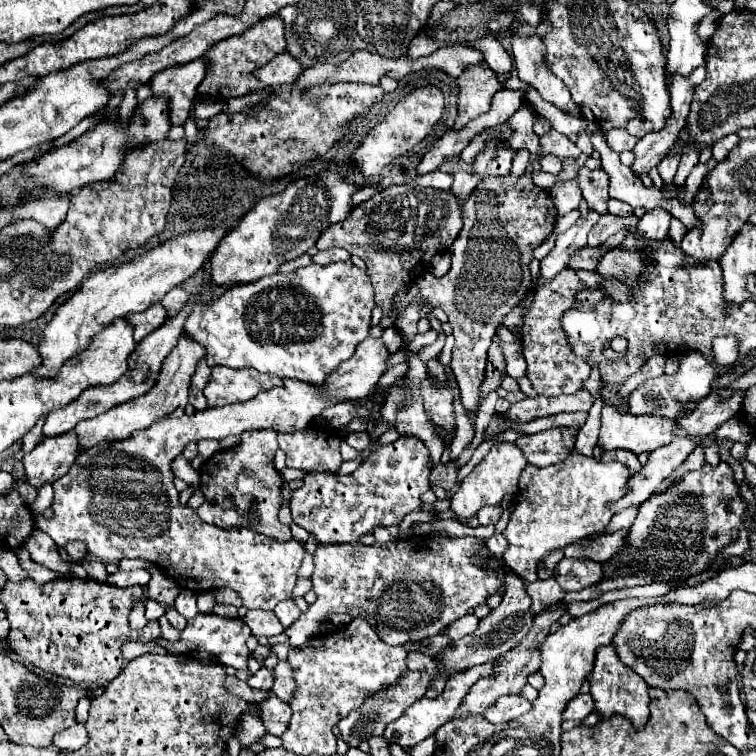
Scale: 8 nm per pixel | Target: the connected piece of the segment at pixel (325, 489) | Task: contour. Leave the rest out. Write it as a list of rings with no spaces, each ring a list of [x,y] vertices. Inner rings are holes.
[[[401,436],[393,444],[387,444],[373,452],[353,474],[349,476],[331,476],[309,472],[303,478],[303,488],[295,490],[291,496],[291,514],[293,522],[305,528],[319,544],[343,544],[343,542],[357,542],[361,536],[373,532],[377,526],[399,526],[405,514],[419,510],[421,494],[429,490],[429,470],[431,470],[431,456],[427,446],[415,436]]]

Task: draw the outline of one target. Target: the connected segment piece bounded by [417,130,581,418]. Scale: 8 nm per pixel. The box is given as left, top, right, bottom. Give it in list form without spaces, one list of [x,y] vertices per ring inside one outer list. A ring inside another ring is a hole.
[[[549,130],[539,138],[539,154],[527,164],[523,176],[503,176],[503,178],[485,178],[471,192],[463,204],[463,230],[451,246],[453,266],[451,270],[437,278],[431,272],[425,272],[417,278],[421,296],[433,306],[441,308],[449,316],[453,328],[455,346],[451,358],[451,370],[457,378],[461,404],[467,410],[467,416],[475,416],[479,408],[479,386],[485,378],[487,348],[495,336],[497,326],[503,318],[519,304],[531,282],[529,264],[533,260],[533,250],[553,232],[557,210],[551,202],[551,194],[545,188],[533,184],[531,172],[539,172],[541,158],[547,154],[553,156],[579,156],[581,150],[557,130]]]

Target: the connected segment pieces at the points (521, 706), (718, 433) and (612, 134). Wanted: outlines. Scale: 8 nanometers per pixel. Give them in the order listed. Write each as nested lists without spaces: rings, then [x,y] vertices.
[[[503,696],[489,710],[485,710],[483,716],[491,724],[501,724],[501,722],[515,720],[517,716],[525,714],[527,710],[531,710],[531,704],[525,698],[519,698],[519,696]]]
[[[731,418],[727,422],[723,422],[717,430],[715,430],[715,440],[731,440],[731,442],[749,442],[751,440],[751,430],[749,426],[745,426],[741,420]]]
[[[623,128],[607,130],[607,132],[603,132],[603,136],[607,140],[607,146],[611,150],[615,150],[617,154],[621,154],[623,151],[632,151],[639,141],[638,138],[633,138],[631,134],[627,134],[627,130],[623,130]]]

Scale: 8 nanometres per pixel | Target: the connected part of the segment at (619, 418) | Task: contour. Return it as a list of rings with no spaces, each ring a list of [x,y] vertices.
[[[609,402],[603,404],[603,426],[601,426],[601,434],[599,434],[599,444],[603,446],[603,450],[615,450],[615,448],[625,448],[631,450],[635,454],[641,452],[653,452],[659,446],[667,446],[669,442],[673,442],[675,436],[683,434],[683,430],[679,430],[677,422],[671,418],[659,418],[655,414],[645,414],[645,416],[633,416],[633,414],[621,414],[619,410],[615,410]]]

